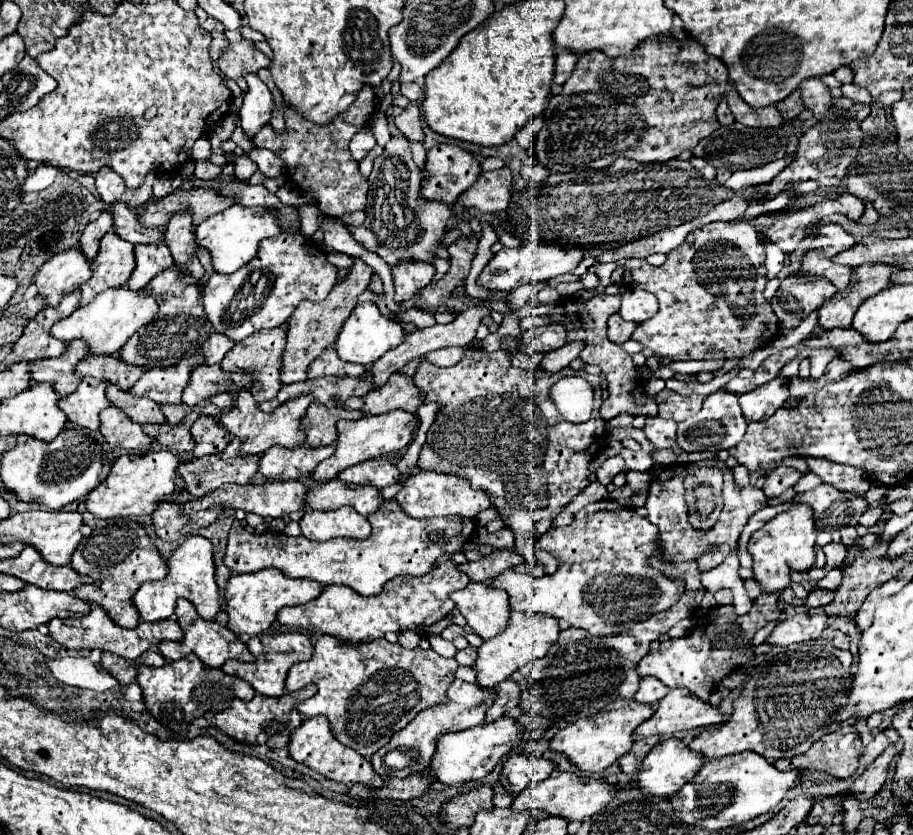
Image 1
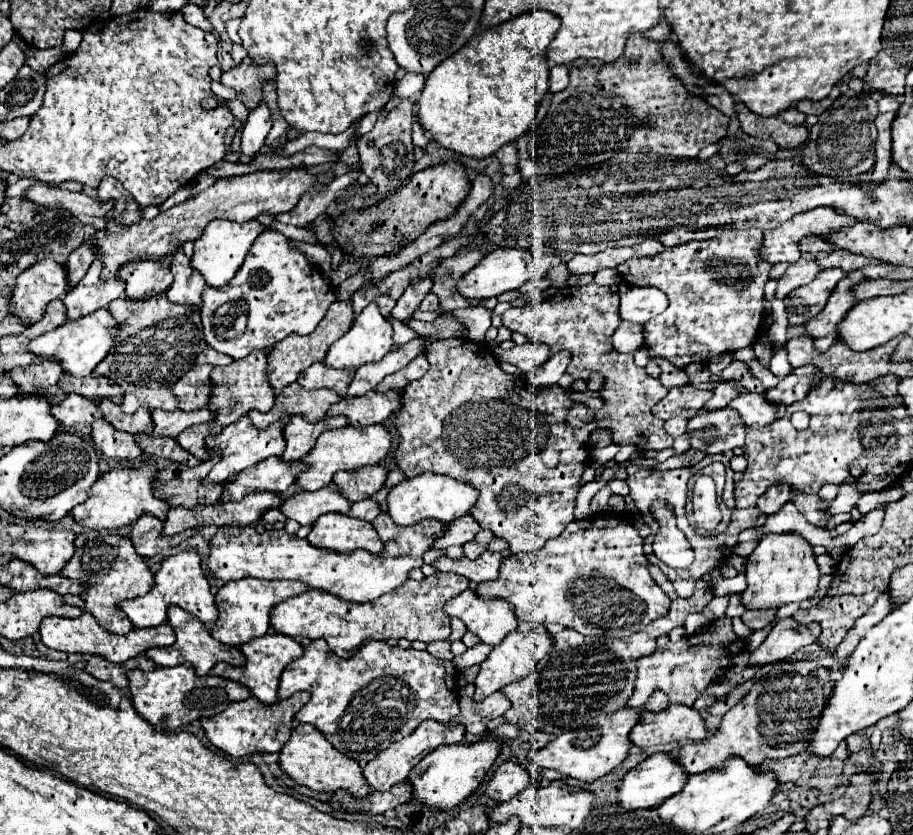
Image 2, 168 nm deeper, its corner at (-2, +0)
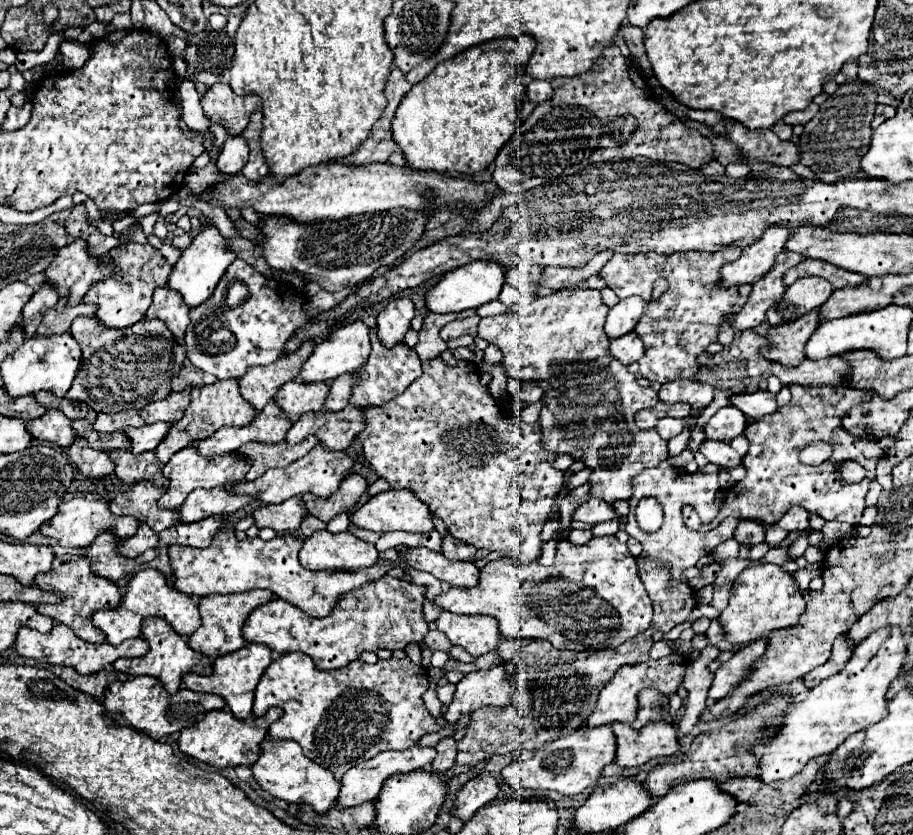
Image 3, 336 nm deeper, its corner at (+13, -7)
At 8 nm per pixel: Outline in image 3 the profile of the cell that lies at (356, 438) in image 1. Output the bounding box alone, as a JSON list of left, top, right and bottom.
[232,444,354,504]

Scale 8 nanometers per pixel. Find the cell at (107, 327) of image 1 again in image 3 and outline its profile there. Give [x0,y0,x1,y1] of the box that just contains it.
[2,332,80,396]

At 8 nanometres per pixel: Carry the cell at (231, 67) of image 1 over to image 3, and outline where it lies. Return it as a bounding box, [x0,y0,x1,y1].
[202,84,262,136]

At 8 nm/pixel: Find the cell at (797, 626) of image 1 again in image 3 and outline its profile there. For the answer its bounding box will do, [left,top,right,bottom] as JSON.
[710,640,768,700]

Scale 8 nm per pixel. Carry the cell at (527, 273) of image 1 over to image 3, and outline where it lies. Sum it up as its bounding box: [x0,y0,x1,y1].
[426,260,506,314]

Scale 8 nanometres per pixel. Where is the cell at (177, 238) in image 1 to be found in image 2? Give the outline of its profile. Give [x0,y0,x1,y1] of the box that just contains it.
[167,249,207,307]

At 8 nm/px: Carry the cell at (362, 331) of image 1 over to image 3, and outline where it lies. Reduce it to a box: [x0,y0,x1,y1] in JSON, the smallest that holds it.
[300,320,370,382]

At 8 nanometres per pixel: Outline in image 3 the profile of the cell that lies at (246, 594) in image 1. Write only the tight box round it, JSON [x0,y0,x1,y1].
[188,590,276,656]

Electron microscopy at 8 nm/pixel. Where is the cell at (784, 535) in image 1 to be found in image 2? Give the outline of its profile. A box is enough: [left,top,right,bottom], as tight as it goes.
[741,533,819,609]

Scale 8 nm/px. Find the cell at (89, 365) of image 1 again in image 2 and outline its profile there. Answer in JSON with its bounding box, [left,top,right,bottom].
[59,375,123,405]

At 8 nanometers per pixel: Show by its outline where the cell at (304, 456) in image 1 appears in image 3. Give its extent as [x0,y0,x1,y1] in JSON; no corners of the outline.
[180,488,254,522]

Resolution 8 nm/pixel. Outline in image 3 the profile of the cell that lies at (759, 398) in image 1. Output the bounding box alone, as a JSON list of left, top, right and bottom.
[704,404,746,442]

